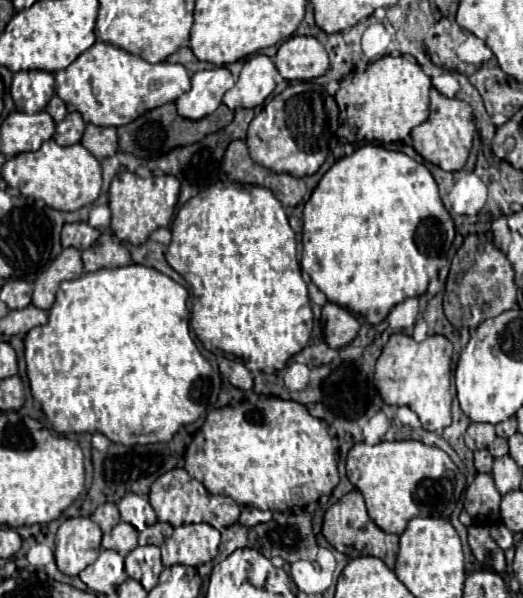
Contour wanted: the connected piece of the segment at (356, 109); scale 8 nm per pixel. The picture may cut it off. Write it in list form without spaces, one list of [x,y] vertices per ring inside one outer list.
[[[410,55],[383,56],[371,62],[365,72],[355,72],[339,82],[335,100],[339,104],[337,134],[349,142],[397,142],[423,124],[429,116],[431,80]]]

